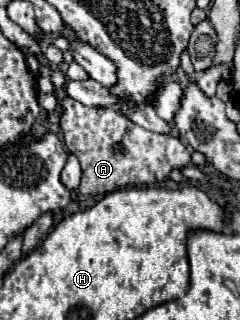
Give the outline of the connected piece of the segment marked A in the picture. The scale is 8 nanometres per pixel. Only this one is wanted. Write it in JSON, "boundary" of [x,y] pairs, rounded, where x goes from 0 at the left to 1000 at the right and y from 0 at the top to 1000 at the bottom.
{"boundary":[[[283,297],[250,309],[250,403],[267,416],[275,466],[333,497],[333,516],[342,516],[342,572],[333,572],[325,597],[342,609],[442,609],[458,597],[517,591],[517,584],[633,578],[633,572],[683,566],[708,547],[717,528],[775,522],[792,509],[792,466],[742,428],[633,416],[633,409],[617,409],[617,403],[550,384],[500,347],[358,334],[342,322],[317,322],[317,309],[300,309]]]}

